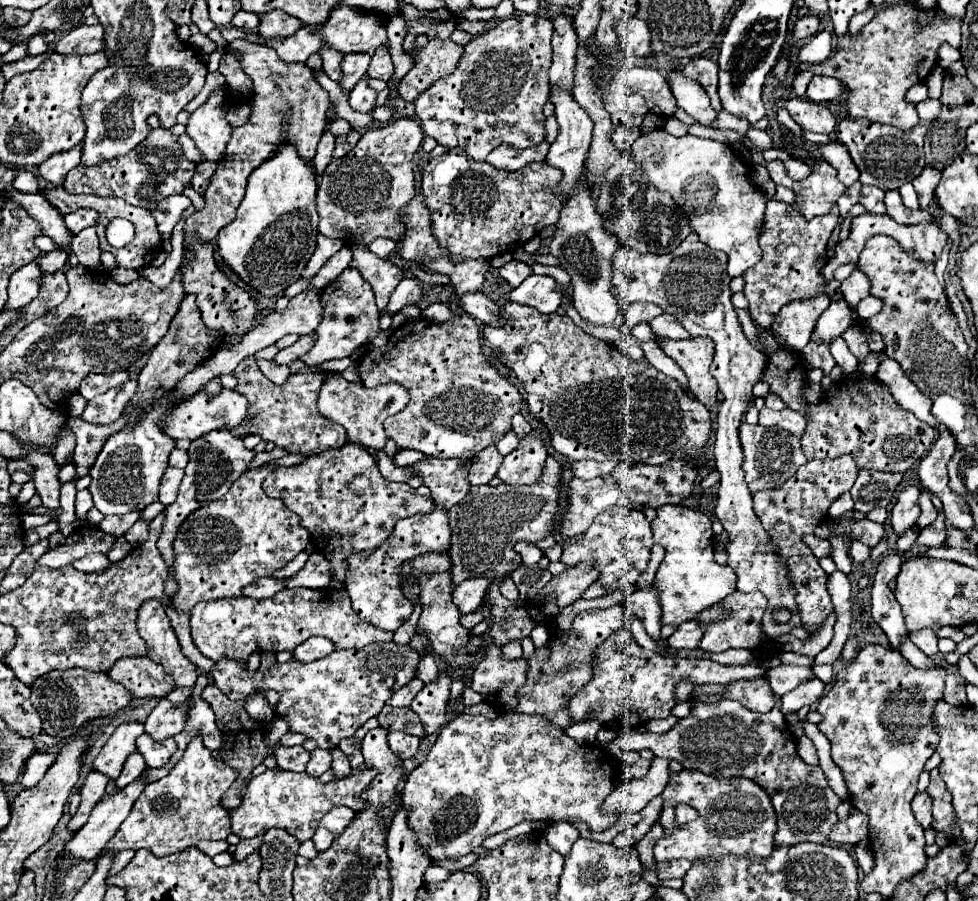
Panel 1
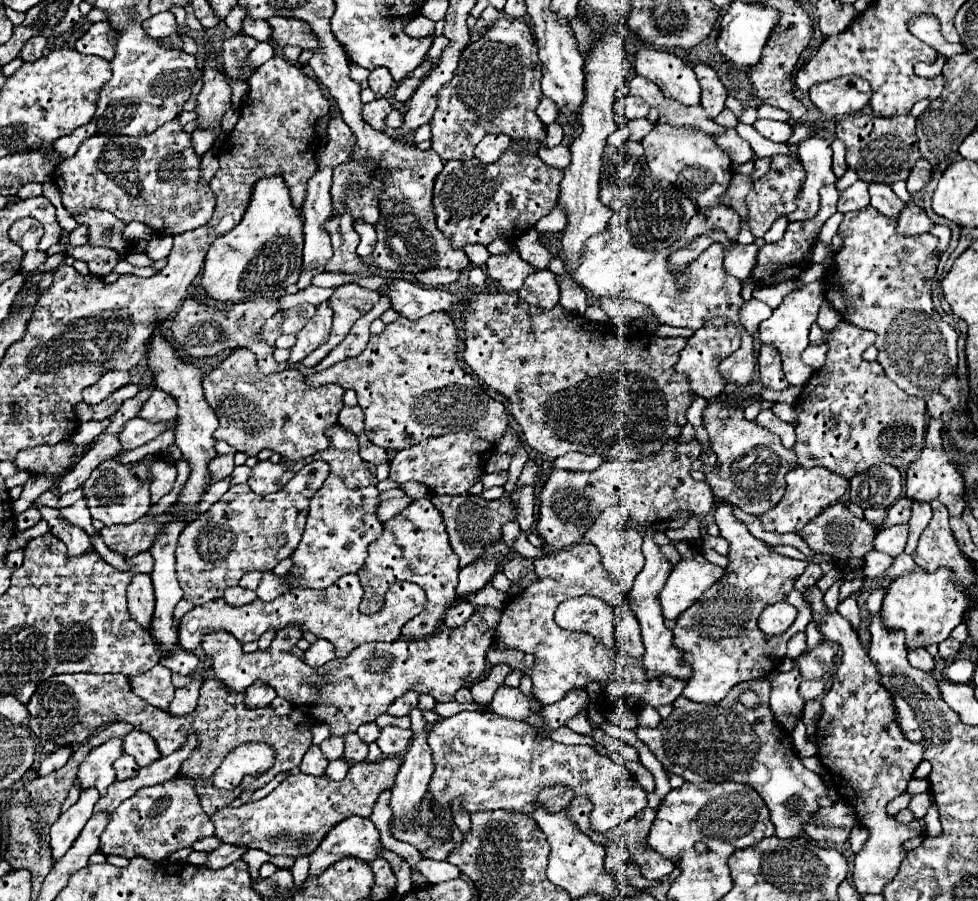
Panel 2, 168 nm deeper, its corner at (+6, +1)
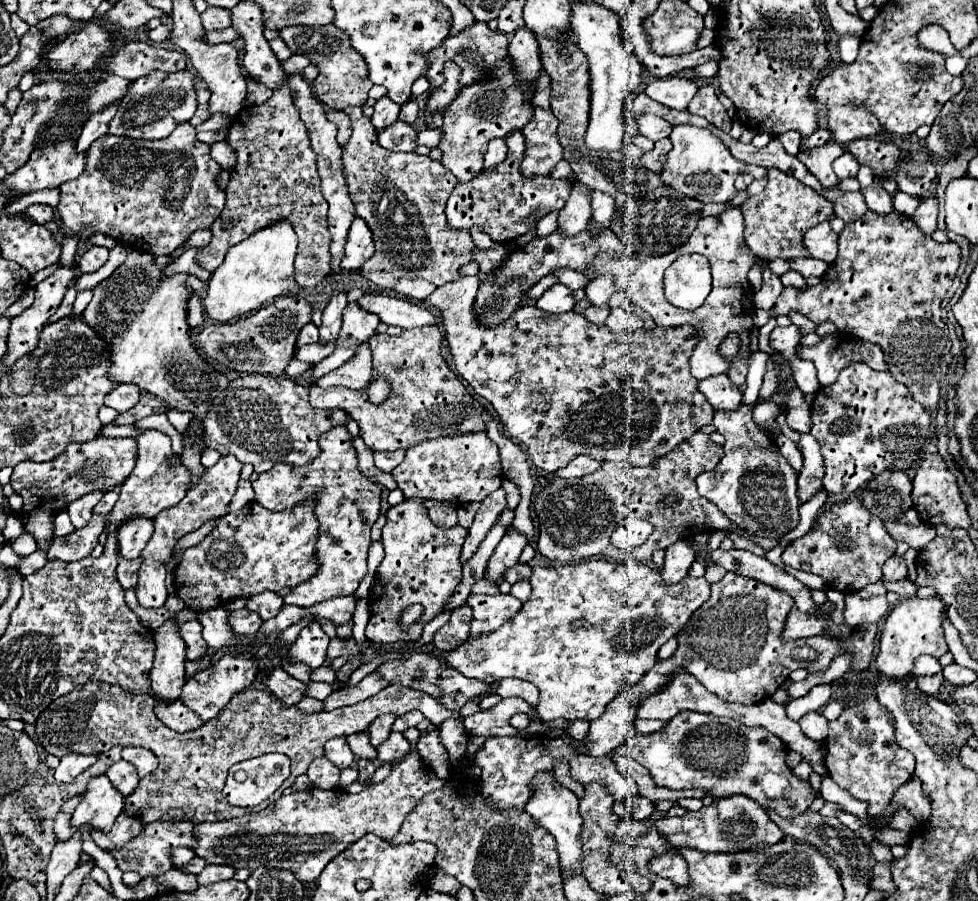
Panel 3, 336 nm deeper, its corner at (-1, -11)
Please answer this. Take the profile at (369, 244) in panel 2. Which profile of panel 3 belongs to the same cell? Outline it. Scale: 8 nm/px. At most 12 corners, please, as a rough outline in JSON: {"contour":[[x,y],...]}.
{"contour":[[355,218],[347,234],[343,270],[357,270],[373,256],[365,220]]}

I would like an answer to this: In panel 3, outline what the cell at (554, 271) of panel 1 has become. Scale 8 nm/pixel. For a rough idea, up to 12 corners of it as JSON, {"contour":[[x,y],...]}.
{"contour":[[471,228],[477,248],[493,248],[493,240],[481,228]]}

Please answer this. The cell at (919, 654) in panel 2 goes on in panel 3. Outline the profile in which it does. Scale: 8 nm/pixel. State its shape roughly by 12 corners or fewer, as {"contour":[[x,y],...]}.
{"contour":[[943,672],[919,676],[917,688],[933,696],[943,684]]}

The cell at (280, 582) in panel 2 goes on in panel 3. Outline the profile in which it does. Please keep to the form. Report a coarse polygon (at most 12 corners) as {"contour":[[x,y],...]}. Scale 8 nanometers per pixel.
{"contour":[[273,592],[247,598],[261,620],[277,616],[283,598]]}

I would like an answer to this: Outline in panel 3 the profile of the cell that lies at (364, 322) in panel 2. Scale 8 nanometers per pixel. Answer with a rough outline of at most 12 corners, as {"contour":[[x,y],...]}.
{"contour":[[369,344],[353,360],[319,378],[321,388],[365,390],[371,378]]}

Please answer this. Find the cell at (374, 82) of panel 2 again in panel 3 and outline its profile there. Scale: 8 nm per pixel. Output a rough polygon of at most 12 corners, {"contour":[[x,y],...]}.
{"contour":[[389,98],[375,104],[371,124],[389,128],[397,120],[399,106]]}

